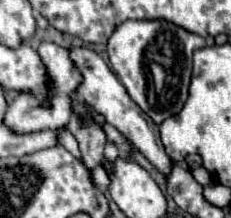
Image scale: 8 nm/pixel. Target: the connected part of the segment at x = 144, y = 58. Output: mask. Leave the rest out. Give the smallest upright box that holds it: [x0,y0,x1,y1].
[107,21,205,125]

